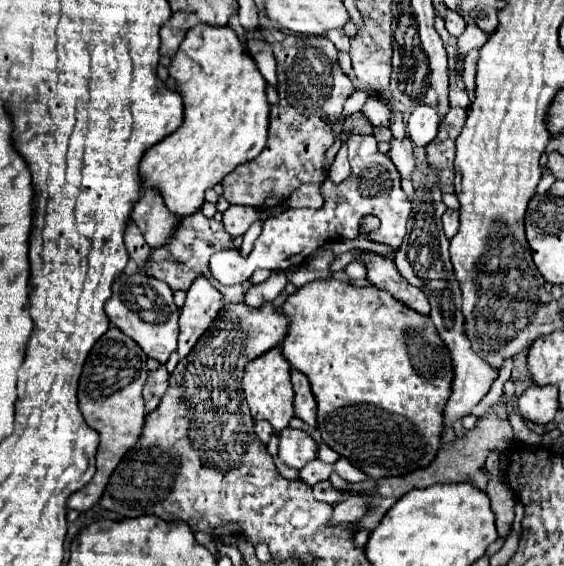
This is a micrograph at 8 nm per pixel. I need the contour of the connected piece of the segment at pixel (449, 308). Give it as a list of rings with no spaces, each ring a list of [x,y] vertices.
[[[427,163],[423,165],[423,173],[425,173],[425,179],[421,181],[421,187],[415,191],[415,197],[411,201],[413,215],[407,225],[407,237],[403,239],[403,245],[401,245],[403,255],[397,255],[395,261],[401,269],[401,275],[407,277],[407,281],[411,285],[415,283],[429,297],[429,303],[431,303],[429,317],[435,323],[439,337],[443,339],[443,343],[447,345],[447,349],[451,353],[453,383],[451,383],[451,397],[449,397],[445,411],[443,411],[443,425],[449,427],[453,421],[469,415],[471,409],[485,397],[485,393],[489,391],[491,383],[497,377],[497,371],[491,369],[471,349],[471,343],[465,337],[463,313],[461,313],[461,291],[459,291],[457,279],[453,275],[451,261],[449,261],[449,239],[445,237],[443,227],[441,227],[441,215],[445,211],[445,205],[441,201],[441,189],[439,189],[437,179]]]

